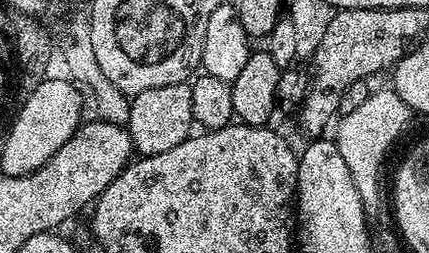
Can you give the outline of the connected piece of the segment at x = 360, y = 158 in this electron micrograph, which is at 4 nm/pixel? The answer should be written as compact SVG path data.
M374 90L368 98L364 98L357 110L352 110L352 114L337 121L336 143L340 158L344 158L344 166L348 166L348 174L352 174L352 182L356 182L362 204L368 210L374 210L378 204L378 175L382 172L382 163L385 162L390 147L401 138L410 119L412 113L409 106L393 90Z

